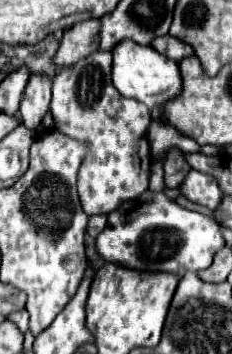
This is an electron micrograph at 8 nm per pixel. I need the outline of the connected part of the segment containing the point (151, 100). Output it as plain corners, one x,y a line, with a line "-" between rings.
122,41
112,49
112,83
120,95
144,103
150,111
164,109
164,105
182,95
182,75
178,63
160,55
150,45
142,47
134,41

